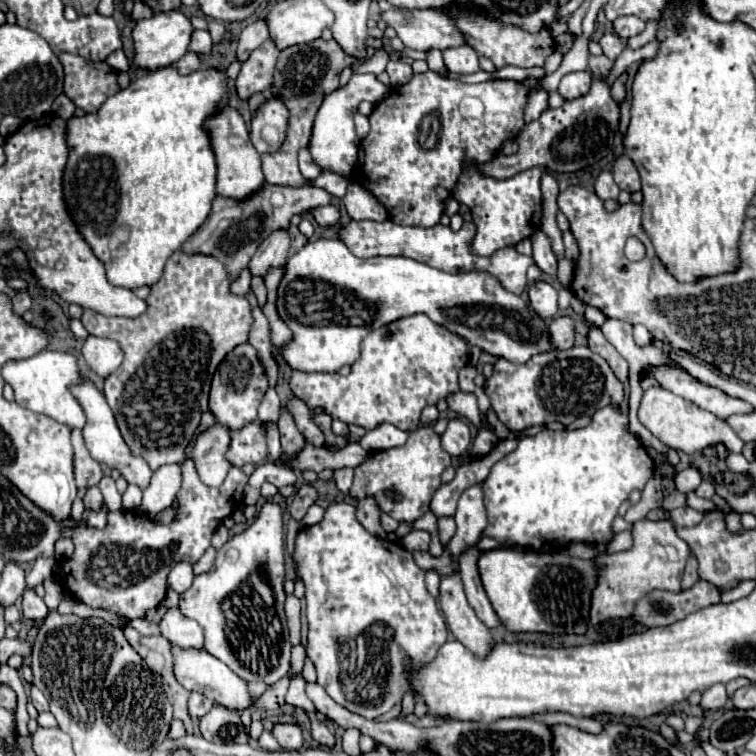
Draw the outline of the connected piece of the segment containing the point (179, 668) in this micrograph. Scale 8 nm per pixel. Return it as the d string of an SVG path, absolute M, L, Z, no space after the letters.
M173 646L171 652L175 658L175 676L187 690L197 690L197 692L205 694L209 700L213 700L225 708L231 708L231 710L243 710L243 708L251 706L253 696L247 692L245 682L235 672L231 672L221 660L217 660L215 656L211 656L205 650L193 650L193 648L181 650L181 648Z

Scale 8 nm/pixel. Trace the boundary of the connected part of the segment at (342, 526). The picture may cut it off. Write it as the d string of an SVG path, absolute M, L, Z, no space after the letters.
M331 502L325 508L325 516L319 524L303 528L297 534L293 558L297 562L297 574L305 584L309 620L307 656L315 664L317 684L323 686L325 692L347 710L363 718L379 718L401 702L417 670L429 664L437 656L437 650L447 642L445 618L437 608L437 600L425 588L425 572L415 564L411 552L403 550L399 544L387 544L385 540L371 536L355 520L355 506L347 502Z

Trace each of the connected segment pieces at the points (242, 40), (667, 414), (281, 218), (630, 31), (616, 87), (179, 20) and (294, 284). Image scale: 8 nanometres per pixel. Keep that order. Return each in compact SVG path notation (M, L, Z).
M265 18L247 24L245 30L243 30L241 36L239 36L237 60L245 62L247 56L249 56L257 46L261 46L267 38L269 38L269 28L267 28L267 20L265 20Z
M649 388L643 394L641 406L639 406L639 422L655 434L665 446L673 450L681 450L689 456L701 452L705 446L725 442L725 446L731 452L741 454L743 452L743 440L727 426L725 420L717 420L711 412L697 408L695 404L683 400L681 396L675 396L673 392L667 392L665 388Z
M265 184L259 192L255 192L251 198L237 202L231 198L217 196L213 200L213 208L207 216L207 220L189 236L189 240L183 244L183 252L187 254L211 254L217 260L221 260L231 276L235 280L241 270L249 264L251 256L255 254L257 246L279 228L289 228L291 216L303 214L305 210L325 206L331 202L331 194L323 188L315 186L303 186L303 188L289 188L289 186L271 186Z
M621 16L619 20L613 22L613 28L615 28L615 34L621 36L621 38L631 38L631 36L637 36L639 32L643 32L645 28L645 22L639 20L637 16Z
M623 72L615 82L613 82L613 88L611 88L611 94L617 102L621 102L625 98L625 82L627 82L627 72Z
M177 10L159 12L147 20L139 20L133 28L133 48L135 48L133 64L143 70L157 70L157 68L175 64L187 52L191 32L193 32L193 26L189 18Z
M317 240L317 242L307 242L297 254L293 254L289 260L287 260L287 266L285 266L285 276L279 284L279 298L277 298L277 310L279 310L279 316L285 320L285 324L293 330L293 342L283 350L283 360L293 368L293 370L301 370L301 372L337 372L341 366L345 364L353 364L361 350L361 340L375 328L379 326L385 326L385 324L391 324L403 316L411 316L411 314L427 314L435 324L443 324L443 328L447 328L449 332L455 332L457 336L463 336L463 340L467 340L467 346L477 346L481 348L483 352L491 354L491 356L497 356L497 358L505 358L513 364L525 364L531 356L535 354L541 354L541 352L549 352L553 350L553 342L551 342L551 334L549 334L549 328L545 326L545 322L535 314L535 310L525 302L521 300L521 296L517 294L511 294L509 290L505 290L501 286L501 282L491 276L489 272L457 272L457 274L451 274L451 272L443 272L443 270L437 270L437 268L431 268L427 264L421 264L417 260L411 260L411 258L385 258L385 256L375 256L375 258L359 258L355 256L341 240Z

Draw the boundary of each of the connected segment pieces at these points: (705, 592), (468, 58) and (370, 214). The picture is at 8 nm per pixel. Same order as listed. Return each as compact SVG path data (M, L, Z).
M699 580L693 588L681 590L679 594L667 590L653 590L637 602L633 618L649 628L669 626L677 620L683 620L687 614L697 612L699 608L719 604L721 594L723 590L707 580Z
M471 46L443 50L443 62L451 74L471 74L479 70L477 52Z
M349 180L347 194L343 196L342 201L353 220L375 220L375 222L387 220L385 207L381 206L379 200L375 200L371 192L367 192L359 182Z

